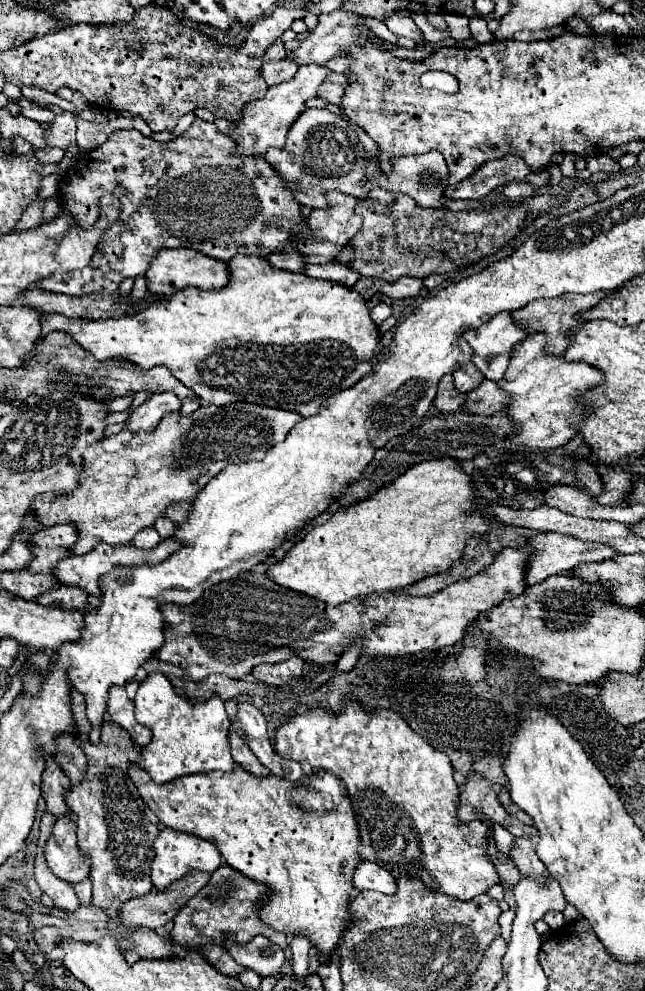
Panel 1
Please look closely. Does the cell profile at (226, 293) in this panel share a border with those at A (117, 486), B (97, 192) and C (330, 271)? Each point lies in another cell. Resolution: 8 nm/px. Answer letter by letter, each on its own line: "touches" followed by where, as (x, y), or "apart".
A: touches (255, 404)
B: touches (244, 254)
C: touches (325, 279)

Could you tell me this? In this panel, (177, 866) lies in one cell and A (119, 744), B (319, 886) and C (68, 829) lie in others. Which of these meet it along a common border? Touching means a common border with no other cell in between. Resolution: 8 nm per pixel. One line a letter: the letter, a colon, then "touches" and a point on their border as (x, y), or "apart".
A: touches (152, 859)
B: touches (199, 837)
C: apart

